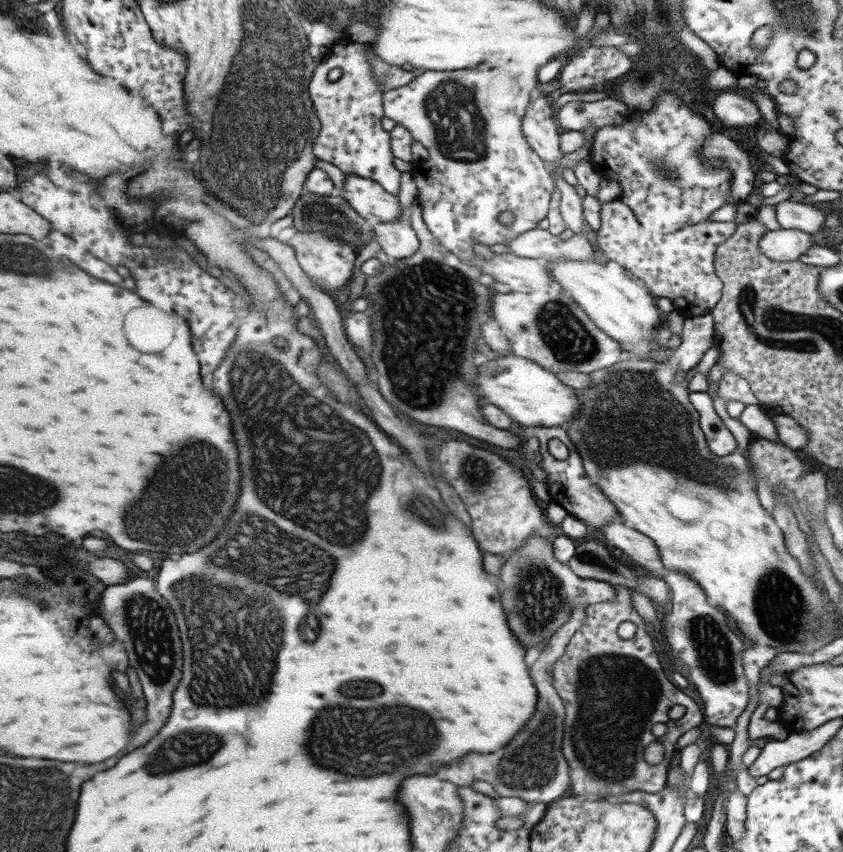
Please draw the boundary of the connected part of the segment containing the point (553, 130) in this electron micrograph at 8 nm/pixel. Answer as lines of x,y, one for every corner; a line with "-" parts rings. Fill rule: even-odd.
534,89
532,91
529,107
523,116
522,132
524,133
525,141
538,153
542,161
546,163
560,163
558,169
561,170
570,159
567,154
560,153
560,132
558,132
558,126
556,126
552,119
550,105
548,105
548,101
544,97
545,94
540,90

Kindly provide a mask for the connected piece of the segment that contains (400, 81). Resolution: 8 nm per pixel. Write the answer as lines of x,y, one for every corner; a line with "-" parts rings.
364,44
364,47
366,60
369,61
372,77
375,79
380,91
389,91
404,86
410,83
414,77
417,77
414,76
413,71
407,71
400,66
392,66
384,62
374,53
372,45

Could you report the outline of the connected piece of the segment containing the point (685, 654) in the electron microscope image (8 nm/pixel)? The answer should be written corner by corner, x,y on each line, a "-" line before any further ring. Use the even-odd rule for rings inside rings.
673,570
663,577
672,595
672,611
664,615
662,622
672,654
690,670
688,680
696,686
704,701
704,722
734,729
750,700
750,686
742,658
748,643
728,626
726,614
708,604
706,593
695,580

